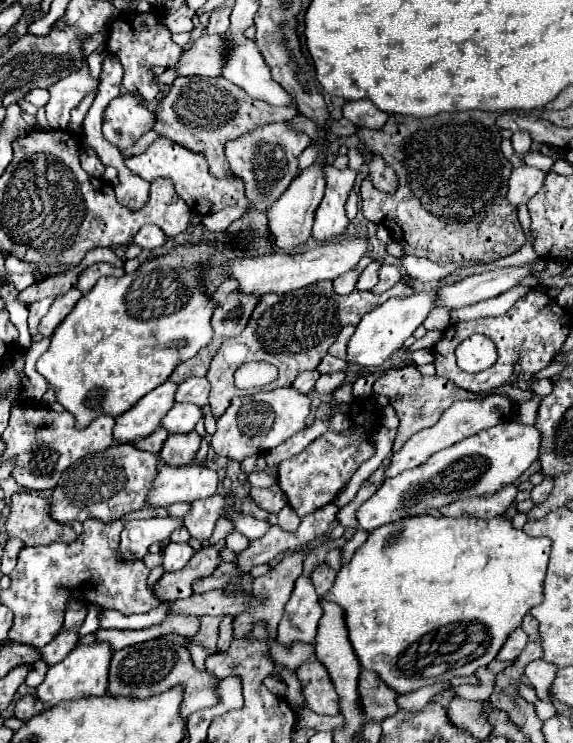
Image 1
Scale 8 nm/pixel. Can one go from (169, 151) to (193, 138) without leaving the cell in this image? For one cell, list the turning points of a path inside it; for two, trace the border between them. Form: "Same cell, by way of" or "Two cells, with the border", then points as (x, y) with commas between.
Two cells, with the border (161, 137), (173, 140), (190, 150), (203, 152), (209, 164), (210, 174), (218, 178), (232, 175)

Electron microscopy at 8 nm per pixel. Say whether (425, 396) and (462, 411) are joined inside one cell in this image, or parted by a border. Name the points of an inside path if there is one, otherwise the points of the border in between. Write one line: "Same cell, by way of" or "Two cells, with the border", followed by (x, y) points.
Two cells, with the border (391, 453), (401, 450), (402, 446), (416, 432), (434, 426), (440, 420), (440, 416), (454, 402), (471, 400), (474, 396)

